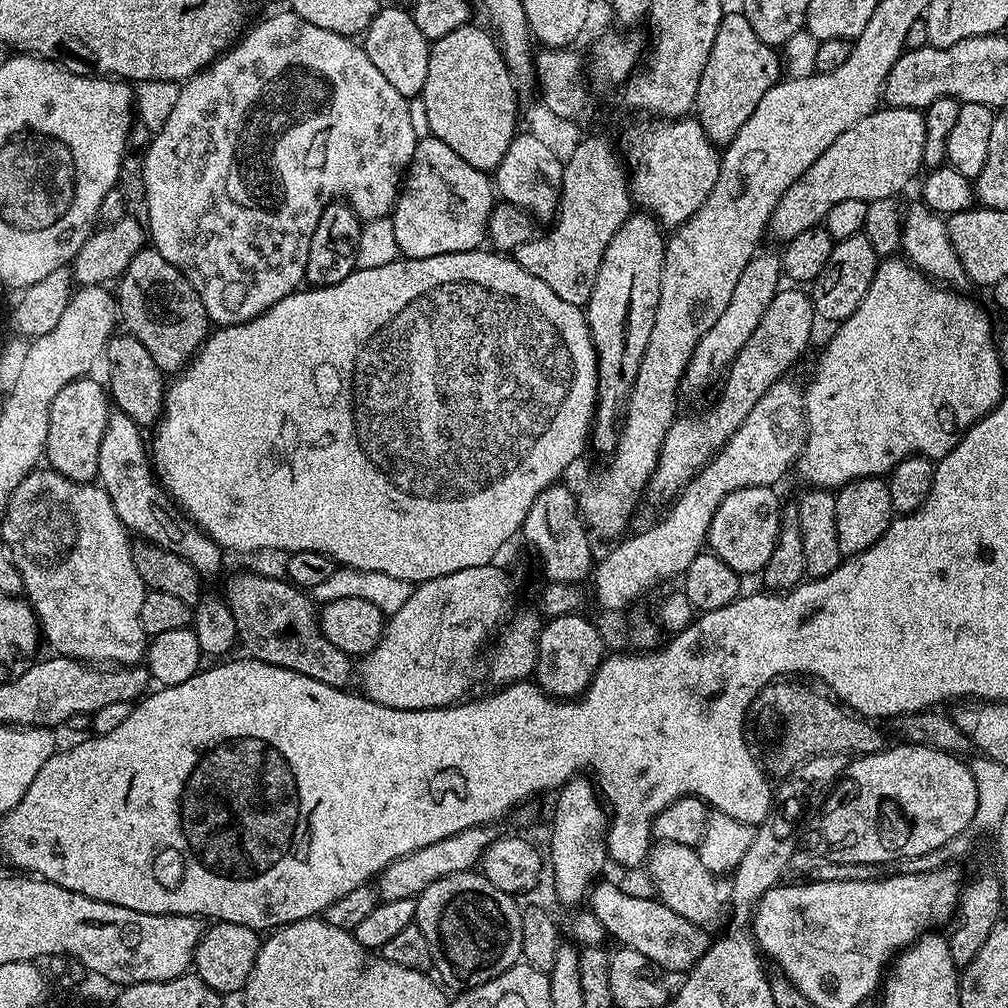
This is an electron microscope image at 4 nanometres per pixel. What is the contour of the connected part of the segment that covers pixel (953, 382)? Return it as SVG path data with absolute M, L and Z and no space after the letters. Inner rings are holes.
M884 258L877 263L876 276L872 279L872 285L870 290L866 294L866 298L858 306L858 310L854 310L854 314L850 314L850 318L839 321L835 325L836 333L828 340L828 345L824 348L824 353L820 356L820 361L816 364L816 369L812 372L812 381L809 382L808 388L803 389L804 394L804 406L806 409L806 423L808 426L808 438L804 441L804 451L800 453L799 460L796 461L794 468L795 471L800 471L800 476L805 480L805 485L813 488L826 488L829 490L839 490L844 485L851 482L851 480L861 480L867 476L879 476L881 478L887 477L891 473L892 469L897 468L900 463L906 459L907 456L927 456L929 460L935 462L941 460L946 454L950 454L950 450L954 450L954 446L958 446L961 436L972 427L973 424L979 422L987 412L992 412L999 404L1000 401L1005 399L1006 392L1004 392L1004 376L1006 376L1006 370L1000 364L1000 354L998 351L997 341L994 339L994 332L992 336L992 320L975 304L972 300L967 300L964 296L959 296L958 293L952 292L951 287L941 286L937 281L933 280L930 276L925 276L919 268L915 268L912 264L908 263L904 258Z

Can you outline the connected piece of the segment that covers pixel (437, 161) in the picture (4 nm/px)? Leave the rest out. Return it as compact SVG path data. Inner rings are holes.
M429 134L417 139L414 158L408 164L400 194L396 198L396 206L390 213L396 245L410 260L434 258L438 254L477 251L483 245L480 243L485 243L488 235L488 219L493 207L494 184L489 173L470 166L470 162L466 162L466 158L458 158L458 154L454 154L454 150L446 146L446 142Z

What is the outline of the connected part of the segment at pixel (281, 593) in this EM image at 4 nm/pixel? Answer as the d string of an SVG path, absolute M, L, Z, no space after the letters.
M244 572L241 576L236 576L232 580L232 585L228 588L228 596L226 595L226 603L232 609L234 614L234 622L236 623L236 634L238 637L239 647L245 648L247 655L254 660L261 660L270 666L282 666L286 670L294 670L298 674L306 674L310 678L314 678L318 682L326 682L326 686L334 686L335 688L347 689L348 684L354 680L354 660L353 657L346 655L342 650L338 650L338 646L334 646L334 642L330 642L330 638L326 638L326 634L322 634L320 629L320 618L318 615L317 605L314 603L311 595L307 591L301 590L295 584L287 579L275 580L272 576L259 576L256 572Z

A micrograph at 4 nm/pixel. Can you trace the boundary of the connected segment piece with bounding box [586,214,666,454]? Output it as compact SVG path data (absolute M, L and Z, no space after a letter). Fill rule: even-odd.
M629 216L614 238L610 238L610 246L606 246L606 254L602 254L602 266L594 290L588 295L586 315L598 370L596 415L592 417L590 444L603 454L611 454L616 448L628 395L634 386L634 378L638 378L638 366L642 366L642 354L646 354L646 342L650 342L650 330L654 330L665 243L665 233L656 223L655 216Z

